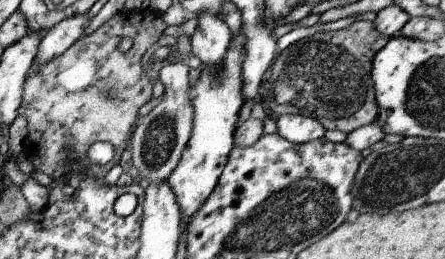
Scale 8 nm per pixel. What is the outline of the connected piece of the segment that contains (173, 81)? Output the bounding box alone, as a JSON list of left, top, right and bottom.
[131,35,193,183]

